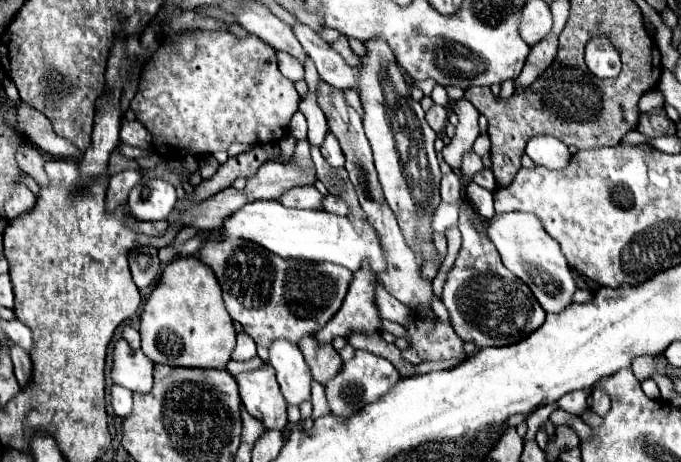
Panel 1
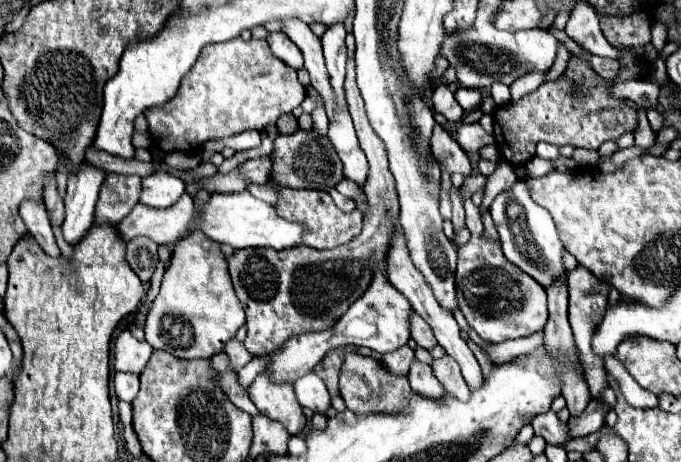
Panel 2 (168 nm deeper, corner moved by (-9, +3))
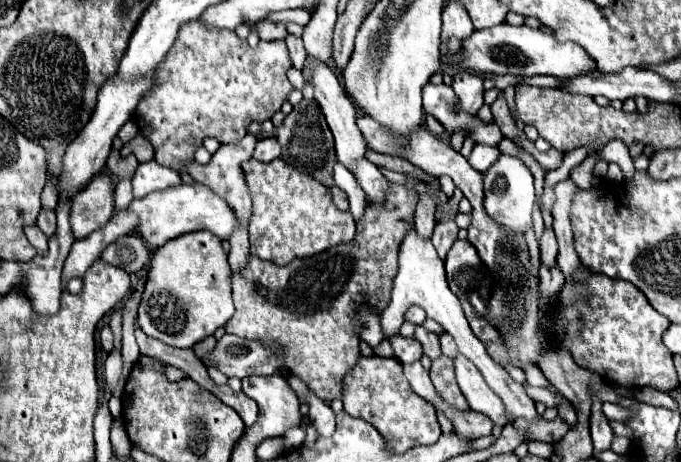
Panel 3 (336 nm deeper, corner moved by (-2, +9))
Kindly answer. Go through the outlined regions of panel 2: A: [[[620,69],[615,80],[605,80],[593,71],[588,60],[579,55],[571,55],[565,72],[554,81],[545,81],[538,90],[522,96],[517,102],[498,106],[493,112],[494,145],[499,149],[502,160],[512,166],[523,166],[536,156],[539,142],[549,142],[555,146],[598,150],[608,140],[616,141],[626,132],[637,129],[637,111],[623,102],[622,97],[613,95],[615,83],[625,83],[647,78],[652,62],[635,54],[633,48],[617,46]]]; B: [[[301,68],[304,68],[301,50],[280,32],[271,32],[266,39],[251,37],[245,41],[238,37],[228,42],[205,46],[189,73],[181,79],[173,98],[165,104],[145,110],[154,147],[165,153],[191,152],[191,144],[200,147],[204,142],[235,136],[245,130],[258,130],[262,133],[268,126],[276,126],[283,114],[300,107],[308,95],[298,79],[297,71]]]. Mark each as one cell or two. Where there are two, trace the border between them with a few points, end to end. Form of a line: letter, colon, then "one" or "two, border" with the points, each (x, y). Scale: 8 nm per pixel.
A: one
B: two, border (266, 38), (271, 52), (296, 71)

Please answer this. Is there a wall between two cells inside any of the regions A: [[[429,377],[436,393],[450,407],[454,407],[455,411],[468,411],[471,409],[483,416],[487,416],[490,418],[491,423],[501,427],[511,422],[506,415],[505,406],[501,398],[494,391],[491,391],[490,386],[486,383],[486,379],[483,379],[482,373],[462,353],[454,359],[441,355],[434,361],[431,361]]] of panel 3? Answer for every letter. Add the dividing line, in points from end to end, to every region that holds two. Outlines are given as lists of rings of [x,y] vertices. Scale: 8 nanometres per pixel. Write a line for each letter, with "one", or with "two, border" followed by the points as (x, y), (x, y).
A: two, border (453, 359), (457, 386), (469, 408)

